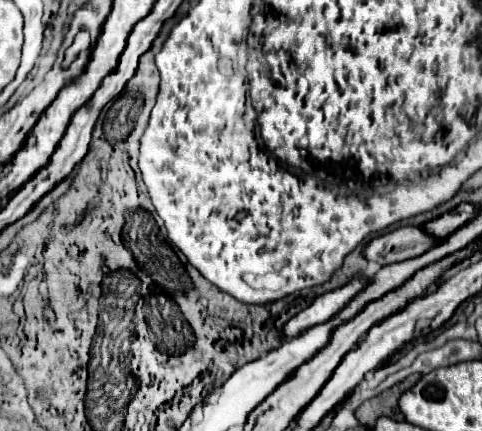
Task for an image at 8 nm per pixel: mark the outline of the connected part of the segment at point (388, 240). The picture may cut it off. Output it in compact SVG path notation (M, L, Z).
M403 226L369 240L363 248L363 256L367 260L375 260L381 266L385 266L399 260L407 260L411 256L419 256L427 252L427 248L433 248L435 244L437 240L431 240L431 236L427 236L421 228Z

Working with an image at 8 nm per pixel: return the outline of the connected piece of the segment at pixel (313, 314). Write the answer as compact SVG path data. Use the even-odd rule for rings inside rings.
M361 278L361 280L353 280L349 282L347 286L339 288L339 290L333 290L329 294L323 294L319 296L309 308L305 308L303 312L299 312L297 316L293 316L285 326L283 326L283 332L281 336L287 340L287 338L293 338L297 334L301 334L303 330L315 326L315 324L321 324L323 320L329 320L339 308L343 308L347 304L347 300L351 296L355 296L355 292L359 292L365 284L369 282L369 278Z

